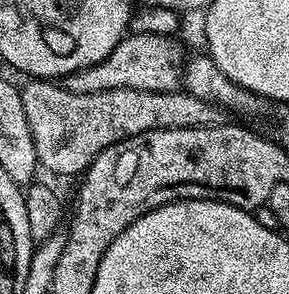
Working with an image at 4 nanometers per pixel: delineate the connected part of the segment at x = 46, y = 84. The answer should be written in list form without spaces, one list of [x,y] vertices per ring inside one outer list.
[[[33,78],[20,85],[23,98],[23,114],[27,114],[27,126],[31,126],[31,138],[35,142],[37,162],[42,169],[54,172],[57,176],[80,177],[89,163],[107,146],[115,146],[132,136],[138,136],[151,130],[174,128],[213,128],[217,124],[226,123],[225,109],[211,102],[203,102],[203,98],[195,98],[195,94],[184,90],[175,92],[152,92],[151,90],[131,90],[116,88],[115,90],[99,90],[95,94],[75,94],[67,90],[64,83],[54,82],[49,78]]]

